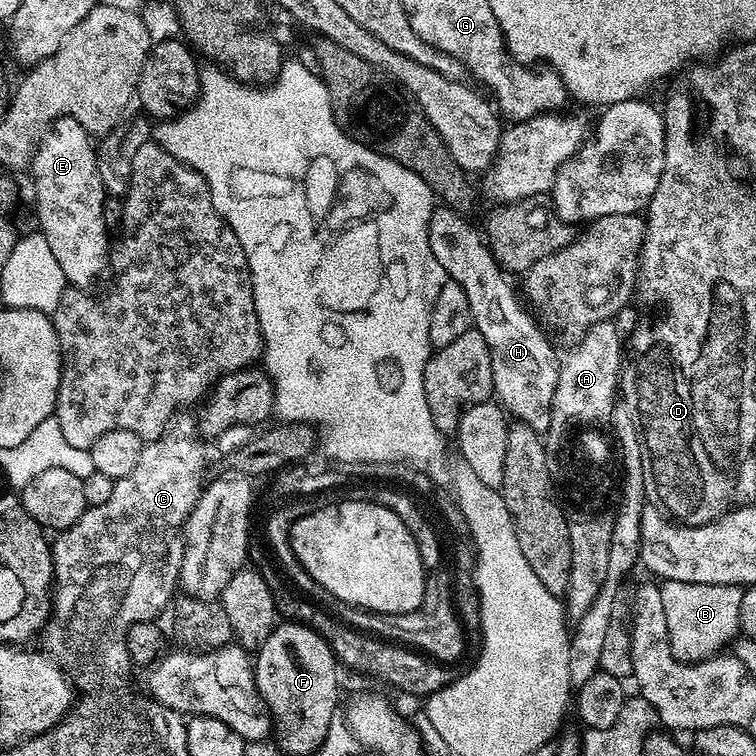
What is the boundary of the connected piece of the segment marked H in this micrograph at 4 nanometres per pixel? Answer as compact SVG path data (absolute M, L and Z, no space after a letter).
M447 206L433 207L428 223L430 250L434 258L438 258L438 266L442 266L445 277L458 282L462 290L466 290L472 323L482 338L486 338L486 346L492 348L492 390L495 399L505 413L511 414L519 423L533 428L536 433L547 433L552 427L552 403L554 390L558 386L561 357L556 357L548 341L549 333L525 307L518 292L516 297L508 281L511 279L492 257L487 239L468 219L465 213Z

